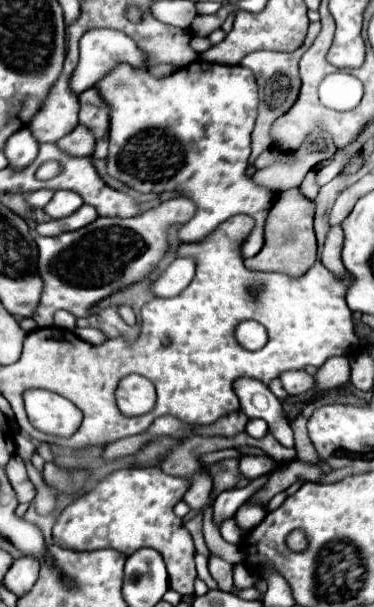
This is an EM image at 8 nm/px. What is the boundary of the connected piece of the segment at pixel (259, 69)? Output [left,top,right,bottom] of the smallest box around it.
[241,22,321,162]

